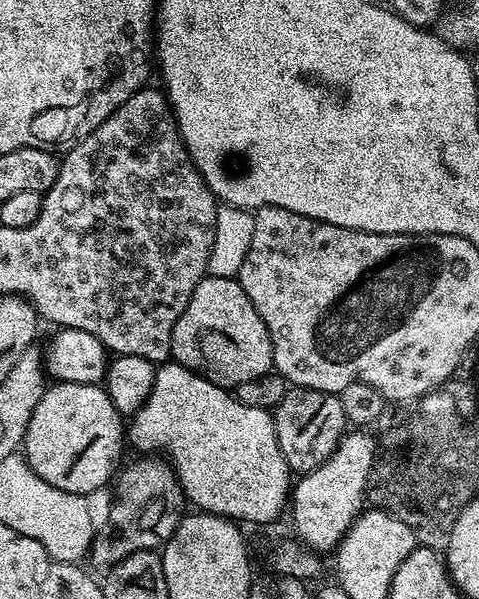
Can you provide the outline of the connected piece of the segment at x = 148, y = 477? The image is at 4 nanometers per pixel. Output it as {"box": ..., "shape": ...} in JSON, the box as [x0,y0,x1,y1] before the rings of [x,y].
{"box":[89,460,185,567],"shape":[[[162,460],[160,461],[135,461],[127,470],[124,468],[118,474],[119,486],[115,489],[115,502],[112,503],[111,510],[107,513],[107,534],[104,537],[103,534],[96,536],[91,542],[89,561],[92,561],[93,564],[110,567],[137,551],[158,550],[166,545],[170,537],[175,534],[175,528],[185,516],[183,488],[175,477],[174,469],[168,467]]]}

